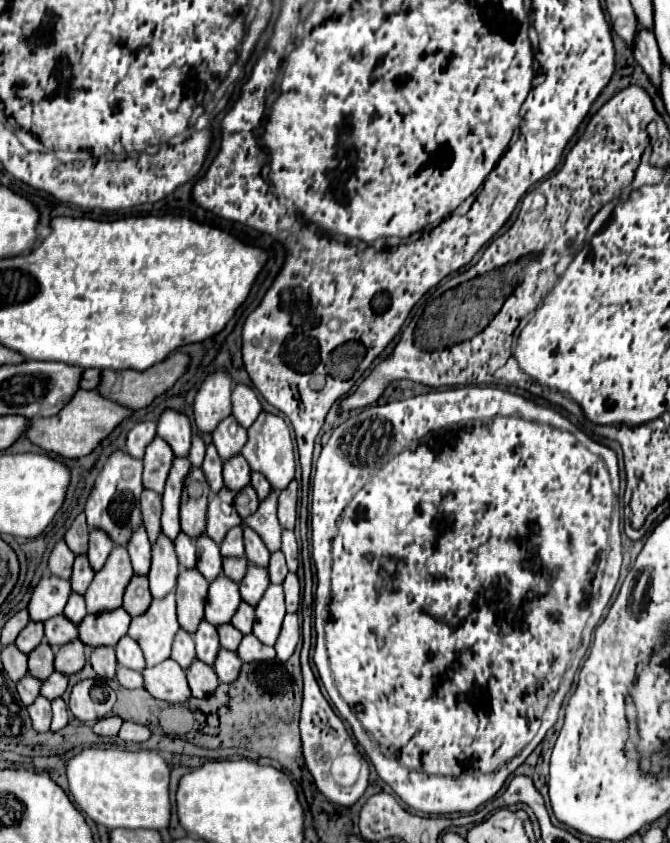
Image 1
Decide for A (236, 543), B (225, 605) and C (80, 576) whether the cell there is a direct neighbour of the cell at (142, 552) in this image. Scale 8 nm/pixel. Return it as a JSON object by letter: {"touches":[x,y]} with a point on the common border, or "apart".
{"A":"apart","B":"apart","C":"apart"}

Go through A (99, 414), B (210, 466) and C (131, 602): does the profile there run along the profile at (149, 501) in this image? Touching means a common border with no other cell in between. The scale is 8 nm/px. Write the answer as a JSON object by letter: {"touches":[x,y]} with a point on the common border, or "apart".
{"A":"apart","B":"apart","C":"apart"}

